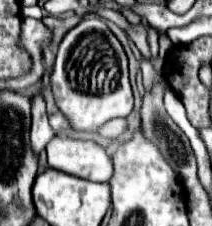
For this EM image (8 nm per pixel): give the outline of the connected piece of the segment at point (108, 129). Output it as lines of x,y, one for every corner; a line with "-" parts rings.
111,120
107,124
103,124
95,134
103,136
103,138
117,138
125,128
125,120

